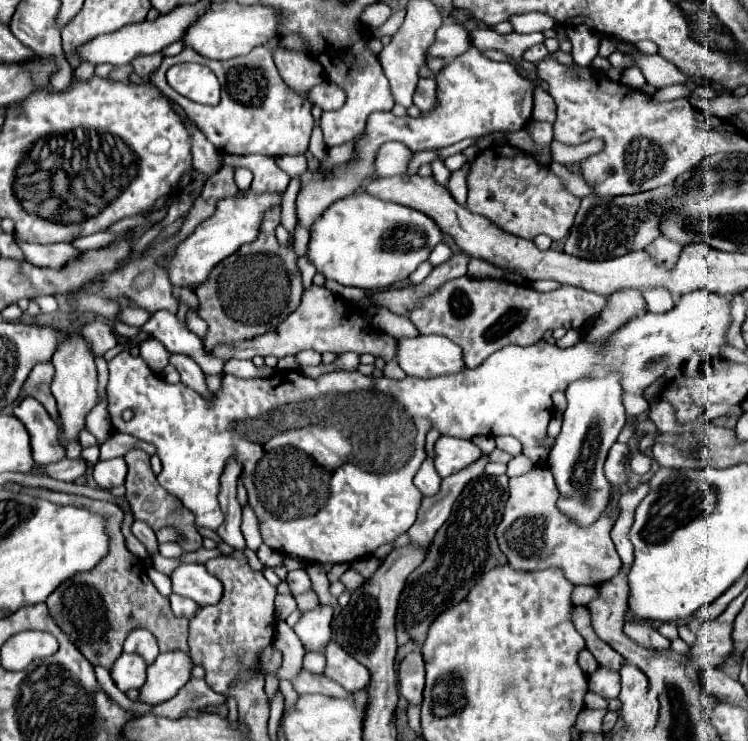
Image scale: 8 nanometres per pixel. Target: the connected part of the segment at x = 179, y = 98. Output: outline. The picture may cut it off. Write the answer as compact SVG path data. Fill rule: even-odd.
M256 46L250 54L224 62L206 60L204 56L198 56L198 52L186 48L178 56L164 58L158 72L150 76L150 82L154 82L154 86L158 86L158 90L164 96L176 102L222 154L238 154L238 156L264 154L278 158L284 154L304 154L308 150L308 142L314 126L312 104L308 102L308 98L288 88L288 84L282 80L282 76L276 70L272 52L266 46ZM180 62L200 62L216 74L222 86L222 98L216 106L192 102L186 96L178 94L166 82L168 68Z

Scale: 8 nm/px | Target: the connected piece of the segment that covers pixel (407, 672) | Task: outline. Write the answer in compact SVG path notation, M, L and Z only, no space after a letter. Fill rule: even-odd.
M410 652L398 668L398 690L408 704L422 704L424 690L424 660L420 652Z

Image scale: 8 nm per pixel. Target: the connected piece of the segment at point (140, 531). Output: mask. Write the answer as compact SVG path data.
M134 520L134 524L132 524L132 534L148 548L148 552L152 554L152 552L156 552L156 548L158 548L158 542L156 542L156 534L148 528L148 524L144 524L144 522L138 522L138 520Z

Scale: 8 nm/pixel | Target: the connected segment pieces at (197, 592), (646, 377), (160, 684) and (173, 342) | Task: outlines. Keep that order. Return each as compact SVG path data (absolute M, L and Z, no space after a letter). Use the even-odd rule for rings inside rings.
M182 564L172 572L172 592L194 600L200 606L216 604L222 596L222 584L208 574L204 564Z
M706 290L690 292L680 296L676 306L666 314L648 312L630 320L630 324L620 328L618 334L614 332L602 346L578 342L572 348L560 350L544 340L524 348L504 346L488 356L478 368L466 368L466 372L460 372L458 376L438 376L428 380L406 376L404 388L402 382L392 380L388 394L376 390L374 378L360 372L328 372L320 378L308 378L302 372L286 370L286 374L278 372L254 380L224 374L220 390L208 400L182 382L168 384L150 370L140 356L134 358L128 350L122 350L108 362L108 410L118 432L128 432L138 440L156 444L164 468L158 474L158 482L196 514L196 526L216 530L222 524L224 514L218 506L220 476L228 458L240 458L242 482L248 490L248 502L258 516L260 534L266 546L278 552L284 550L284 554L298 556L306 562L354 562L370 556L382 544L392 544L414 524L422 494L412 480L424 462L424 438L428 430L436 428L464 440L472 440L474 436L510 434L522 442L524 456L532 462L546 460L548 452L538 446L538 440L546 436L552 392L566 390L566 386L578 378L602 376L608 370L618 370L622 374L622 386L628 392L624 402L626 414L640 416L650 408L642 396L644 388L664 376L670 366L684 364L688 356L696 352L696 344L706 344L706 348L712 344L712 356L726 344L730 298L732 296L718 296ZM124 410L134 412L132 420L126 422L122 418Z
M184 652L160 654L148 666L148 678L140 688L140 702L156 706L176 696L176 692L190 680L192 660Z
M158 310L152 318L142 326L144 332L160 340L170 352L180 352L190 356L206 374L222 374L226 360L218 356L210 356L202 348L202 340L186 328L174 314L166 310Z

